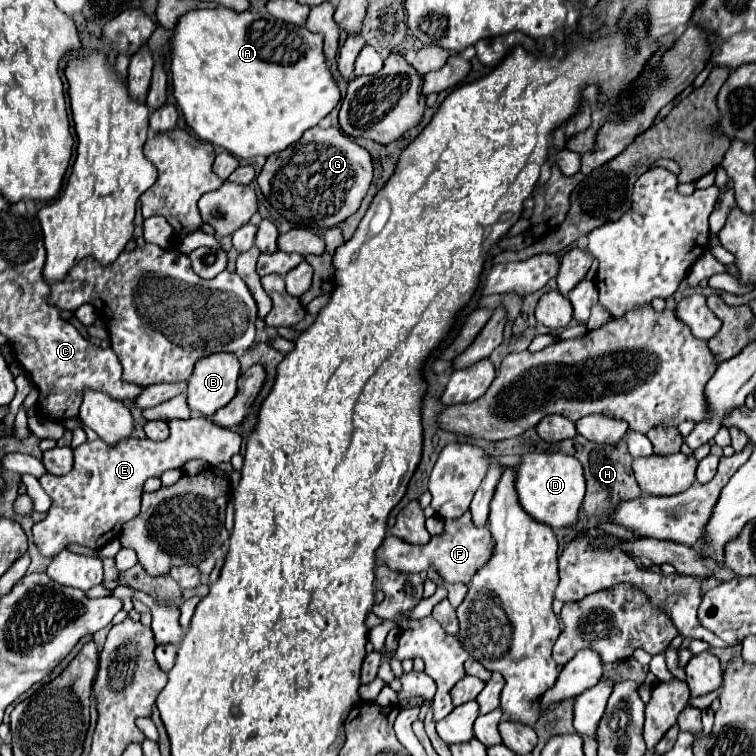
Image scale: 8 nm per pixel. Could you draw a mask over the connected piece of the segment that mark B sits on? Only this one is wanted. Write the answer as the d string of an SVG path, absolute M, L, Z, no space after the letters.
M232 352L200 358L188 380L188 406L194 414L212 416L236 394L240 362Z

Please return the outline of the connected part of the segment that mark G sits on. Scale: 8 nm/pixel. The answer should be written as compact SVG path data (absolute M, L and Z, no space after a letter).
M314 126L284 152L268 156L258 184L270 206L300 228L332 228L350 218L372 182L372 158L340 128Z

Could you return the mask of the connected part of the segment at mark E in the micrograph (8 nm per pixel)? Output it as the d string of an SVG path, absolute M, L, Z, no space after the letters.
M192 416L188 420L170 420L170 436L162 442L148 438L124 438L110 446L98 438L98 454L94 442L84 442L74 450L74 468L64 476L44 474L40 484L52 498L52 508L44 522L34 524L34 542L48 558L56 556L70 542L78 542L92 550L100 550L106 542L118 538L122 526L138 516L142 486L150 476L160 476L166 470L182 468L188 460L200 458L210 466L230 462L240 452L242 438L234 430L218 428L208 418Z

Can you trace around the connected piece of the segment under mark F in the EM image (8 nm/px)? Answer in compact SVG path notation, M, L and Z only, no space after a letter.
M470 512L460 516L458 520L446 520L444 522L444 534L432 536L432 540L426 546L414 546L404 540L398 540L396 536L388 536L384 544L378 550L378 558L386 560L386 566L406 572L406 574L420 574L428 568L436 568L446 582L464 582L468 584L476 570L490 558L492 554L492 536L488 526L476 528L472 524Z

